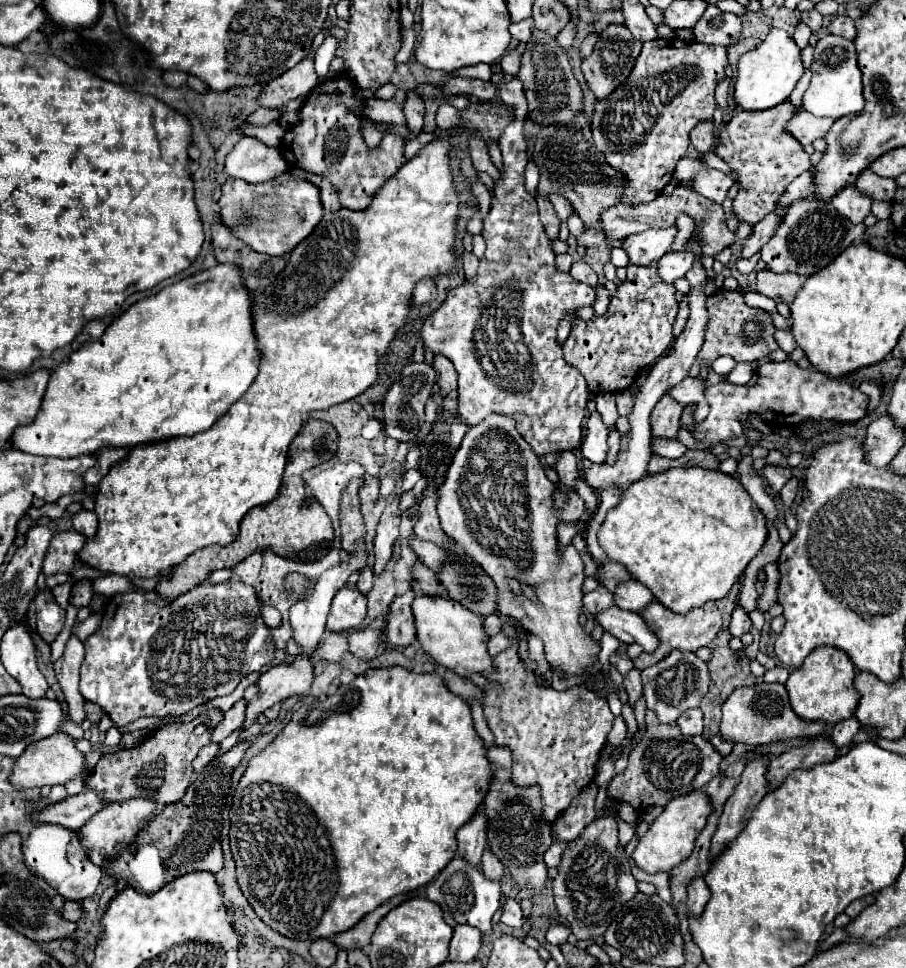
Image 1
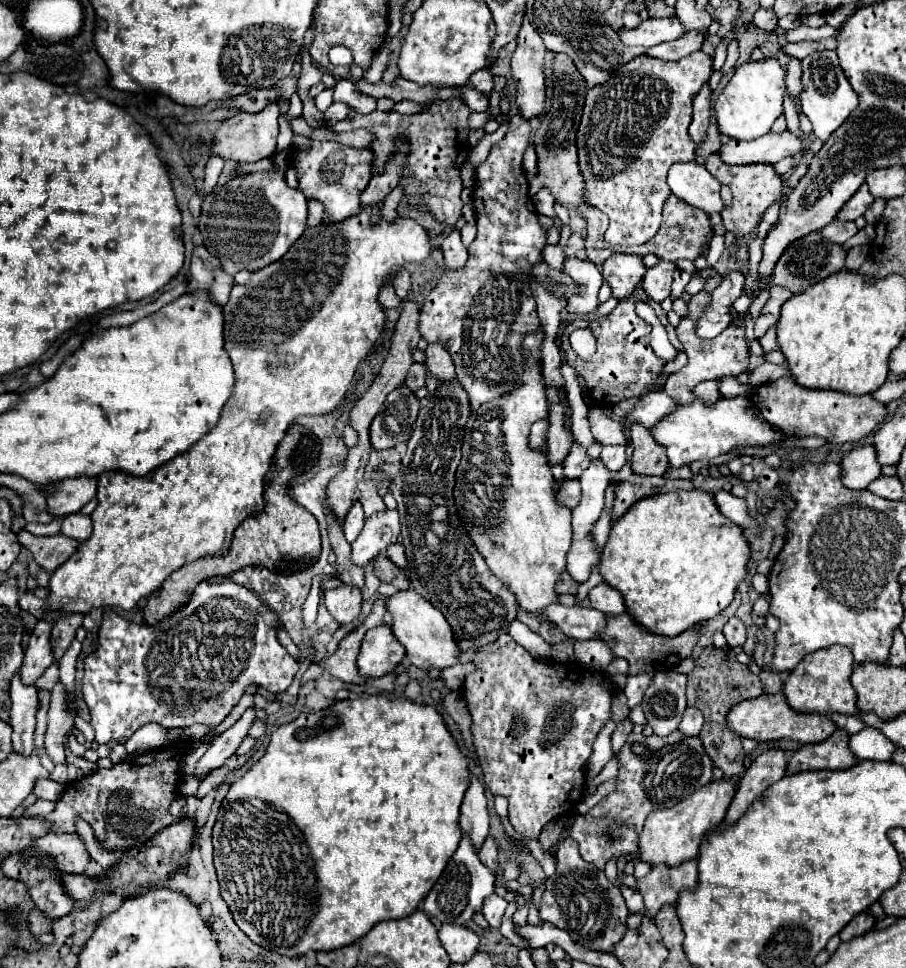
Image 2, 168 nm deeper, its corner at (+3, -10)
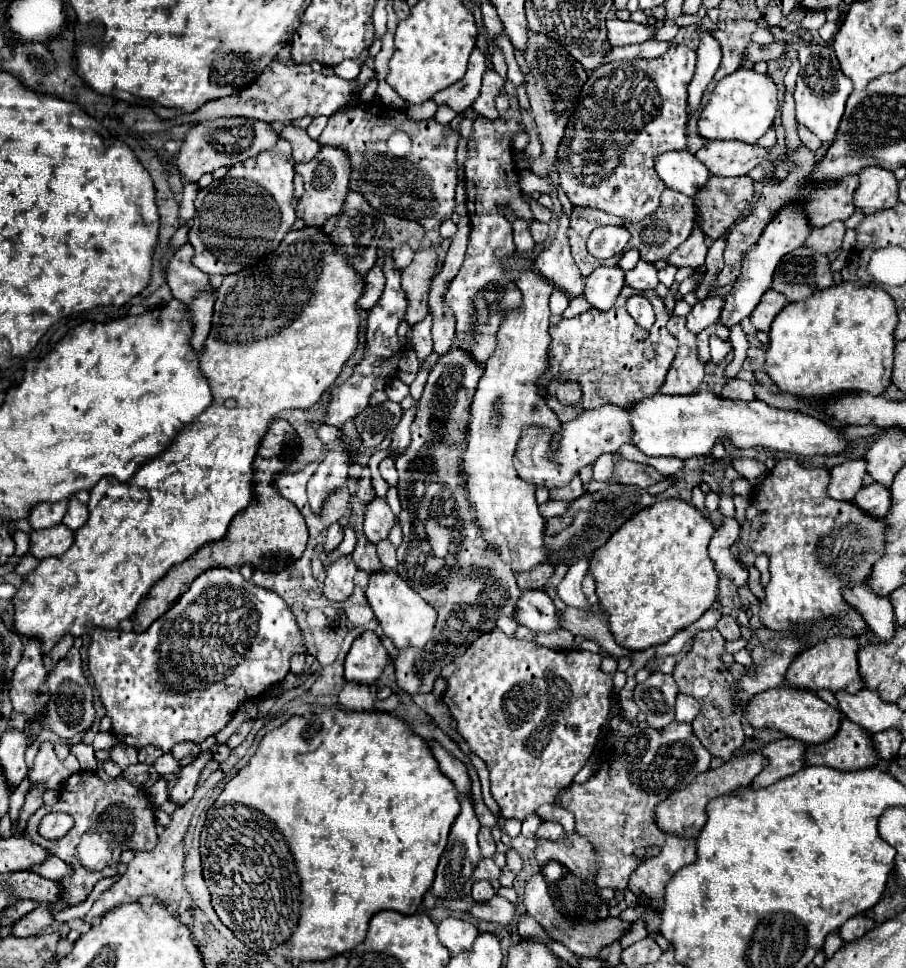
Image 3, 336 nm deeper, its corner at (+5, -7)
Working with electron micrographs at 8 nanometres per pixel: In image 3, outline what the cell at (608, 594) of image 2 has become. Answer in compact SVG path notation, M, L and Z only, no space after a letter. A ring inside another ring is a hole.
M586 575L582 581L582 593L586 595L586 599L590 601L590 605L598 605L598 597L596 597L596 583L592 575Z

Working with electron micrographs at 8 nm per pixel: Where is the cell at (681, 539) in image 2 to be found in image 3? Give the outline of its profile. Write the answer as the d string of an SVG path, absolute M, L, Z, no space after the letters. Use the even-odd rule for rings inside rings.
M668 499L654 503L642 513L636 513L598 553L590 559L590 575L596 581L596 595L600 609L608 615L608 629L614 641L630 651L642 651L660 643L666 643L676 631L692 625L710 609L718 597L718 573L708 557L708 541L714 533L714 525L690 503L680 499Z

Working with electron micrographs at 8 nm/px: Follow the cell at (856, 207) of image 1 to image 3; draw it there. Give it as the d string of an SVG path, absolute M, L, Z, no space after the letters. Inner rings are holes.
M836 221L836 223L830 223L826 227L820 227L820 229L812 229L810 237L806 239L806 247L814 249L816 253L822 253L822 255L828 255L828 253L834 253L840 249L842 245L842 237L844 237L844 223Z

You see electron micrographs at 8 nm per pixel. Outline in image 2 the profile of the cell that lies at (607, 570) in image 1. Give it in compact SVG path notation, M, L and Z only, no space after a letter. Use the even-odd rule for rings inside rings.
M562 572L560 580L558 580L558 584L556 584L556 590L558 590L560 594L576 594L578 586L580 586L580 584L572 584L572 576L568 576L568 572Z

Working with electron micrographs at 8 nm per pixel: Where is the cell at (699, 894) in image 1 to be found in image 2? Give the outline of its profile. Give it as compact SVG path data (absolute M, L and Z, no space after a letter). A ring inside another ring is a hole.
M688 860L680 866L654 866L650 874L638 880L638 890L644 898L646 917L654 918L665 904L675 904L682 890L698 888L698 864Z

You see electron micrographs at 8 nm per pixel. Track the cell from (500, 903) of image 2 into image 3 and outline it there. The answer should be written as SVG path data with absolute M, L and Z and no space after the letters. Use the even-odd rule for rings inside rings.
M482 879L482 881L474 881L472 885L472 897L476 903L482 903L482 901L488 901L494 897L494 887L490 885L490 881Z

